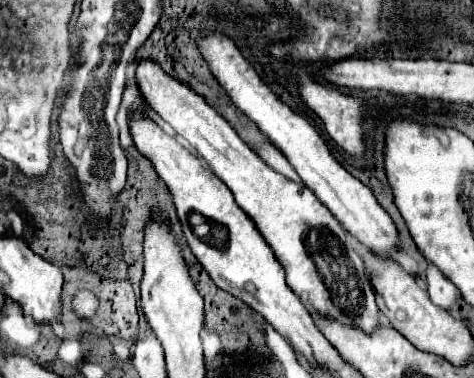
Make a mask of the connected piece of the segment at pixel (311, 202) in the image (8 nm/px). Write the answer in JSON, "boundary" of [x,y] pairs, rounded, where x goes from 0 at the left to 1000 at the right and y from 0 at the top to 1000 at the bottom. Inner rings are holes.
{"boundary":[[[293,161],[285,193],[297,251],[314,283],[361,331],[378,362],[399,373],[454,463],[479,484],[500,542],[530,574],[542,611],[597,701],[614,770],[665,833],[787,881],[800,865],[800,812],[791,802],[791,770],[766,680],[757,675],[757,648],[736,627],[703,563],[665,526],[665,511],[648,495],[627,505],[627,484],[576,452],[542,405],[534,405],[424,251],[357,204],[327,161]]]}

